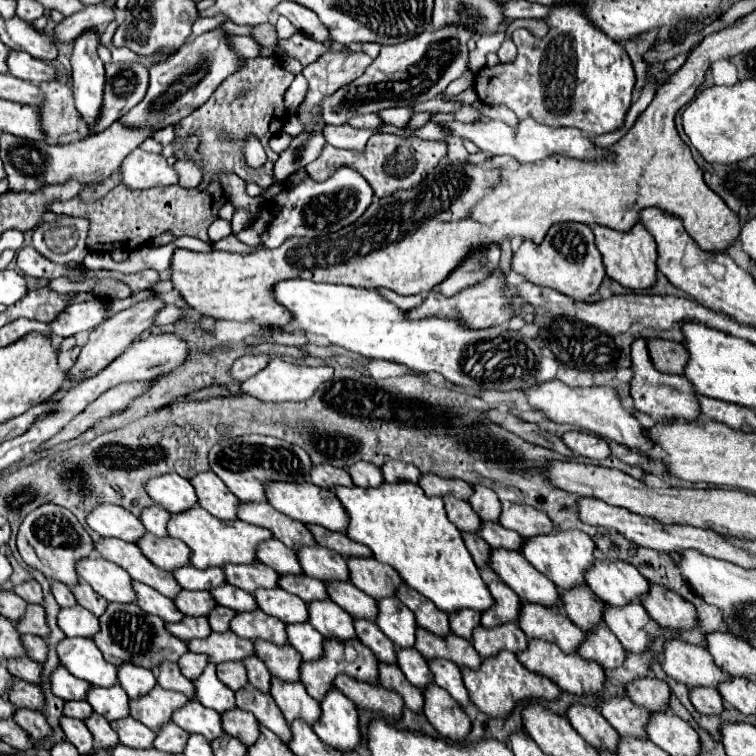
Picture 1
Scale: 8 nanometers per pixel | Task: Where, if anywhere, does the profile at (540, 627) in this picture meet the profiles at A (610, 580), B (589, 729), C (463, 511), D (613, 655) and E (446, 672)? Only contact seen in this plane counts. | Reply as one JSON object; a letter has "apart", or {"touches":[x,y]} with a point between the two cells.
{"A":"apart","B":"apart","C":"apart","D":{"touches":[582,643]},"E":"apart"}

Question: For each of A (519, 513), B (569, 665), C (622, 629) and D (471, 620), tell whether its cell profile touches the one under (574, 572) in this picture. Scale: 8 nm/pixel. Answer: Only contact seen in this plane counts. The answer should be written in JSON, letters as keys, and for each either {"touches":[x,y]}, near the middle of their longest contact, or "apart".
{"A":{"touches":[539,534]},"B":"apart","C":"apart","D":"apart"}

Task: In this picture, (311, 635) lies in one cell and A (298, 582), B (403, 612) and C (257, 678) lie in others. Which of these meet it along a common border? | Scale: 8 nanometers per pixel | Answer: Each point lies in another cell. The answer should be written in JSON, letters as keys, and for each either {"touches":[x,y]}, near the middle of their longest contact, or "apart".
{"A":"apart","B":"apart","C":"apart"}

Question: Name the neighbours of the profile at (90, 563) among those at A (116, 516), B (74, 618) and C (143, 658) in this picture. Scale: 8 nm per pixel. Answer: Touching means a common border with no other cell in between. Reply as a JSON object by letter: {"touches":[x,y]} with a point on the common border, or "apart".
{"A":"apart","B":"apart","C":{"touches":[122,602]}}

